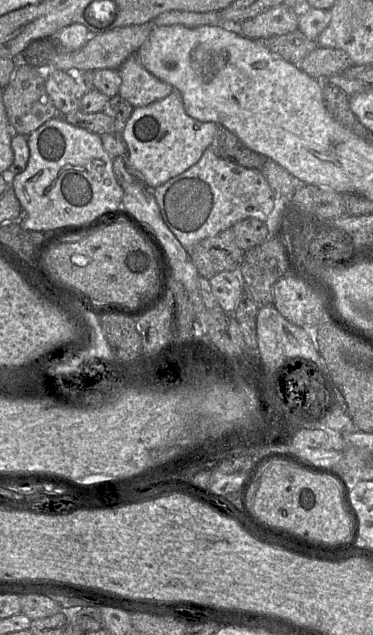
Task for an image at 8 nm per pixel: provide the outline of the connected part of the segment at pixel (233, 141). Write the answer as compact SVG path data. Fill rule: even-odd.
M218 126L209 148L219 158L249 169L260 170L267 159L263 155L247 148L235 134L223 126Z

